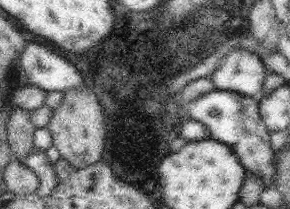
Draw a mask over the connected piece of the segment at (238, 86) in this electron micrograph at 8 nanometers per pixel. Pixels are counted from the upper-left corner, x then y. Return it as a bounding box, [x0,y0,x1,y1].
[211,51,267,97]

